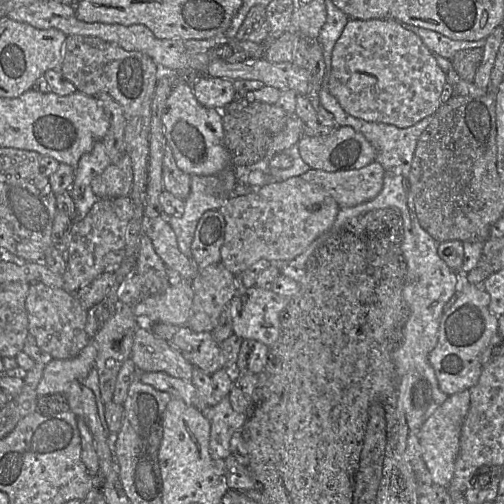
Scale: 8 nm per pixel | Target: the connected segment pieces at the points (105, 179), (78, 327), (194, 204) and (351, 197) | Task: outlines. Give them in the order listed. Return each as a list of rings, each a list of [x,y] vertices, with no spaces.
[[[125,154],[116,164],[110,164],[91,182],[93,192],[101,198],[129,196],[133,186],[131,158]]]
[[[43,283],[31,284],[26,298],[26,310],[29,339],[53,359],[74,358],[92,342],[85,329],[88,311],[80,305],[74,294],[63,288],[50,287]]]
[[[233,164],[217,175],[190,176],[191,188],[184,213],[181,217],[168,217],[168,223],[175,232],[180,251],[192,258],[191,245],[200,218],[206,211],[219,210],[228,201],[237,178]]]
[[[375,161],[359,169],[340,172],[310,169],[300,177],[325,190],[342,208],[357,206],[374,199],[383,188],[384,175],[383,166]]]

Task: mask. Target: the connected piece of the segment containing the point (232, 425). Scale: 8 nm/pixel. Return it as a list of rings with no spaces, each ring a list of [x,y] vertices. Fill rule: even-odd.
[[[225,396],[218,404],[203,411],[206,418],[211,424],[209,451],[213,460],[225,460],[231,455],[230,440],[235,432],[241,431],[247,416],[246,414],[237,413],[233,410],[230,399]]]

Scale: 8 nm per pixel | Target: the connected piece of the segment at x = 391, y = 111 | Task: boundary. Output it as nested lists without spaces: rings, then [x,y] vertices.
[[[392,17],[349,19],[332,51],[328,90],[346,113],[367,122],[385,123],[398,128],[413,126],[439,109],[446,83],[447,76],[435,55],[419,36]]]

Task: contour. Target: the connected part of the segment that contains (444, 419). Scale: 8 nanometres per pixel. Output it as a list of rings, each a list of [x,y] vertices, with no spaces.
[[[465,390],[449,396],[423,424],[419,440],[422,456],[433,484],[448,487],[453,479],[459,453],[460,432],[470,407],[470,391]]]

